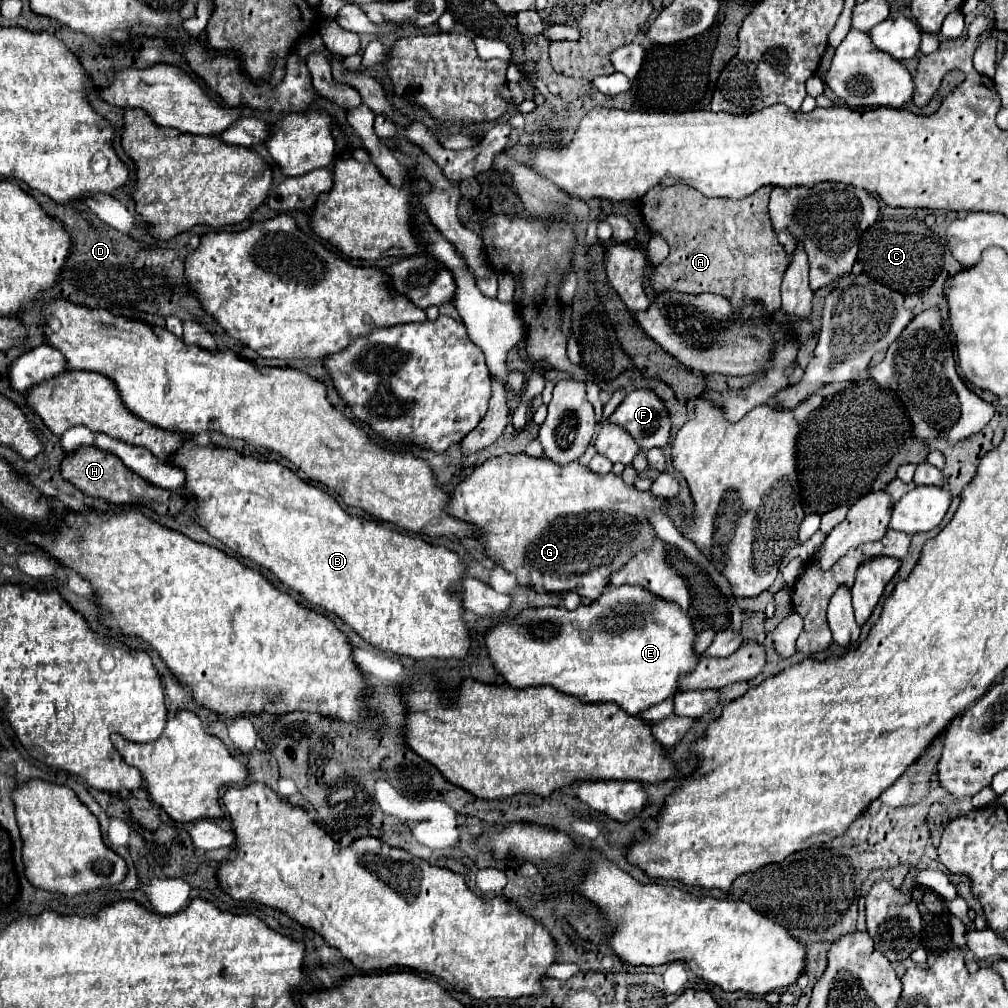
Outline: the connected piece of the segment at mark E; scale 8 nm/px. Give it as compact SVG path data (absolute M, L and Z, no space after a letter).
M614 587L596 603L580 605L574 611L564 607L526 607L516 617L504 619L486 629L486 647L492 667L510 687L552 685L560 693L574 695L584 703L616 703L630 715L670 699L678 693L678 677L698 663L692 651L694 625L678 605L666 603L642 587Z

